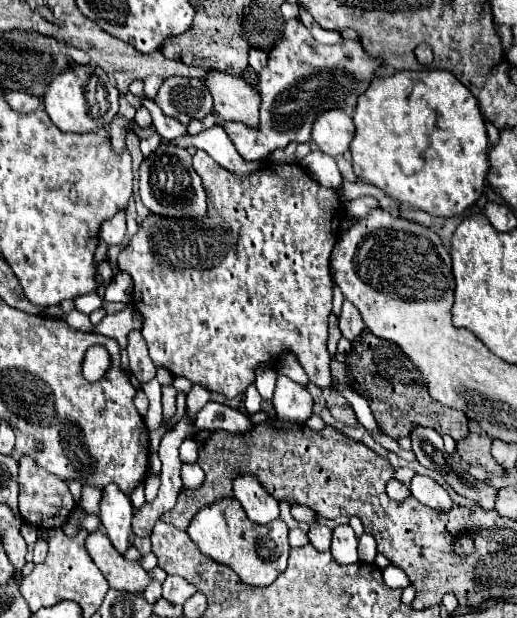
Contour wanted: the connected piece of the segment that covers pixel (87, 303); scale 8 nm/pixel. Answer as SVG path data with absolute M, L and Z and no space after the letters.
M91 292L75 299L75 307L83 313L93 313L95 309L101 307L101 297L97 292Z

